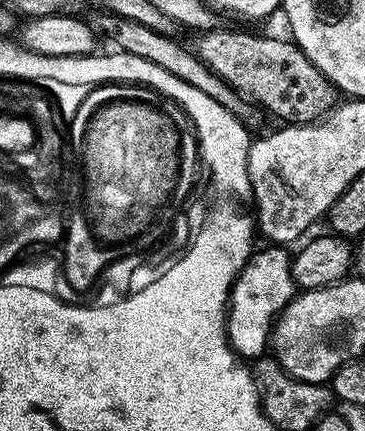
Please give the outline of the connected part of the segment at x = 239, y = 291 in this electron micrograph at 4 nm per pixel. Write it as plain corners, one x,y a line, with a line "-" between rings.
281,244
266,245
266,250
258,249
252,255
237,279
233,281
233,292
229,296
229,309
227,311
227,333
229,344
233,351
245,360
256,360
266,353
271,342
275,319
284,310
290,300
295,297
295,283
293,280
293,267
291,265
291,254

